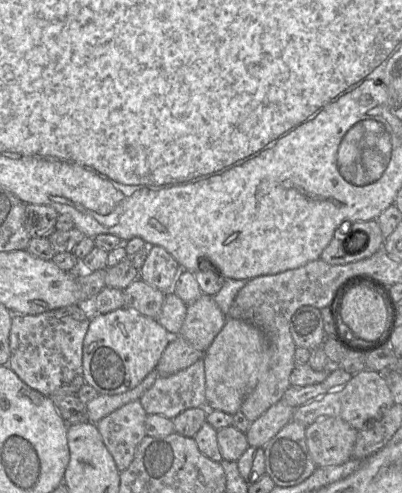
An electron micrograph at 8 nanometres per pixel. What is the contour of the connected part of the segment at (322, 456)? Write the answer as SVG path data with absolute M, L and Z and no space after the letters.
M337 417L317 419L306 428L306 443L317 467L336 466L352 458L358 431Z

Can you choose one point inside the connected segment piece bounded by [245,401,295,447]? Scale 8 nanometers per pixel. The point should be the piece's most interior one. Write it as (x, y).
(263, 429)

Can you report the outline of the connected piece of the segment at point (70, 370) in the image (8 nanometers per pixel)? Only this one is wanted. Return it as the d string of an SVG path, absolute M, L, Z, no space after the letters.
M86 305L67 306L38 315L13 314L7 366L30 388L44 396L77 394L85 384L82 350L91 317Z

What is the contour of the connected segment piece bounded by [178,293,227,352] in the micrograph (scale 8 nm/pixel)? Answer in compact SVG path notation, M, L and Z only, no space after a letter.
M202 295L187 305L187 312L178 336L199 351L205 352L226 323L225 315L213 296Z

